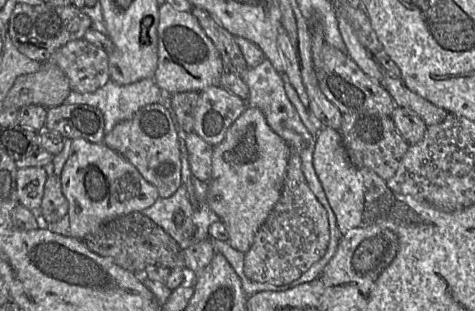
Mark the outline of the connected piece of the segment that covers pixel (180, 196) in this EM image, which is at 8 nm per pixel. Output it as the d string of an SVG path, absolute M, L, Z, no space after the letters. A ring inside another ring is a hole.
M192 178L191 181L181 187L170 197L159 198L151 207L141 211L154 223L163 228L184 250L189 246L209 238L208 229L214 222L220 220L219 216L207 203L208 182ZM193 194L198 201L198 207L193 207L189 201L189 195Z

